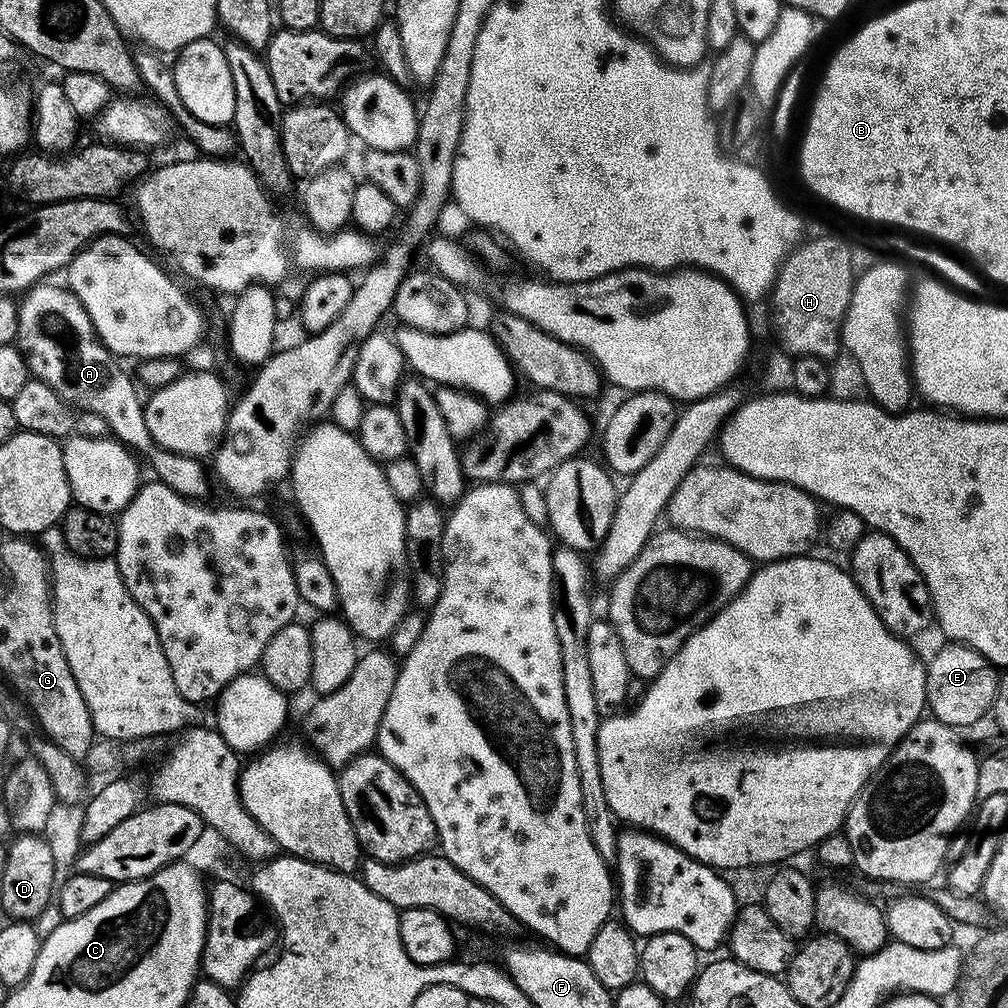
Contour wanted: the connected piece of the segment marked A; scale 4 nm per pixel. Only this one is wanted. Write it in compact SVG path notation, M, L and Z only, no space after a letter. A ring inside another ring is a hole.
M39 282L33 284L18 300L16 310L18 314L18 330L16 331L15 343L20 351L24 353L24 360L28 363L29 373L35 379L46 382L46 386L50 386L50 390L54 390L54 394L62 397L65 404L73 409L79 410L81 408L82 411L97 416L109 428L107 431L114 434L115 439L119 440L121 444L135 450L141 457L144 455L148 459L149 466L156 471L155 479L159 483L170 486L170 490L174 490L183 496L204 498L200 496L204 496L208 492L209 469L207 472L200 465L203 463L195 456L177 456L154 442L150 430L146 430L146 422L143 417L145 401L142 396L140 400L139 394L136 393L136 388L138 389L137 381L133 377L132 381L120 369L121 361L105 348L104 343L96 335L94 326L90 322L90 318L79 298L68 291L67 287L60 285L59 288L56 284L48 283Z

